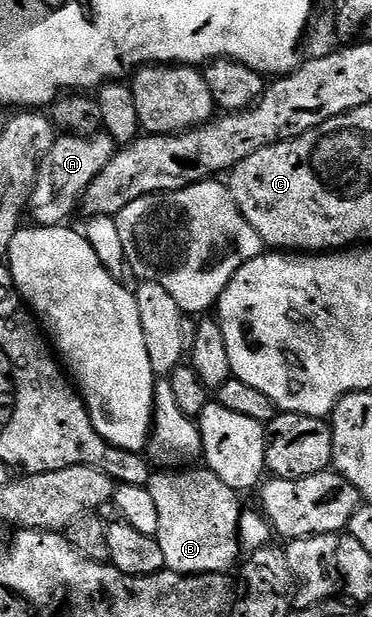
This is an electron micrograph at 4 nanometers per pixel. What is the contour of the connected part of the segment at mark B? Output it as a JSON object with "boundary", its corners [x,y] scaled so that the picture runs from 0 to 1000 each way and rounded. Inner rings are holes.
{"boundary":[[[556,759],[433,762],[403,770],[398,789],[425,828],[427,856],[417,870],[438,893],[446,922],[511,934],[618,929],[616,924],[642,898],[648,900],[642,861],[653,820],[642,814],[640,796],[616,791],[599,778],[589,778],[589,771],[578,771]]]}

